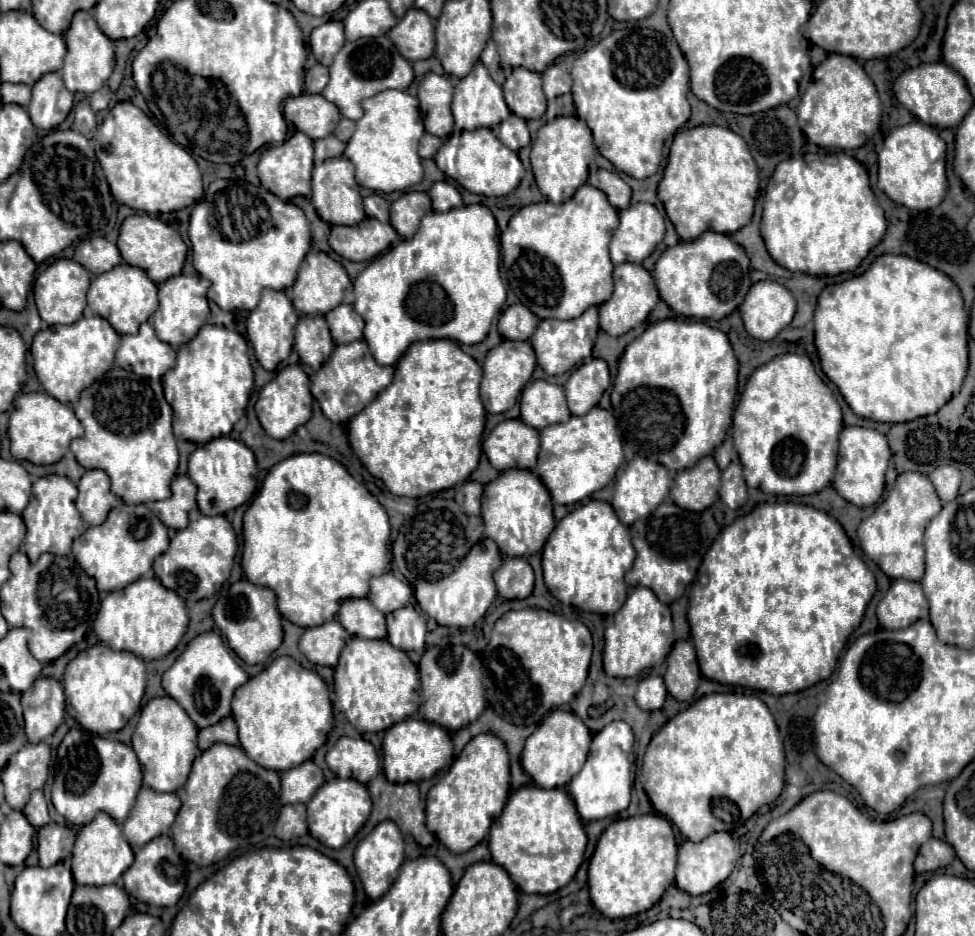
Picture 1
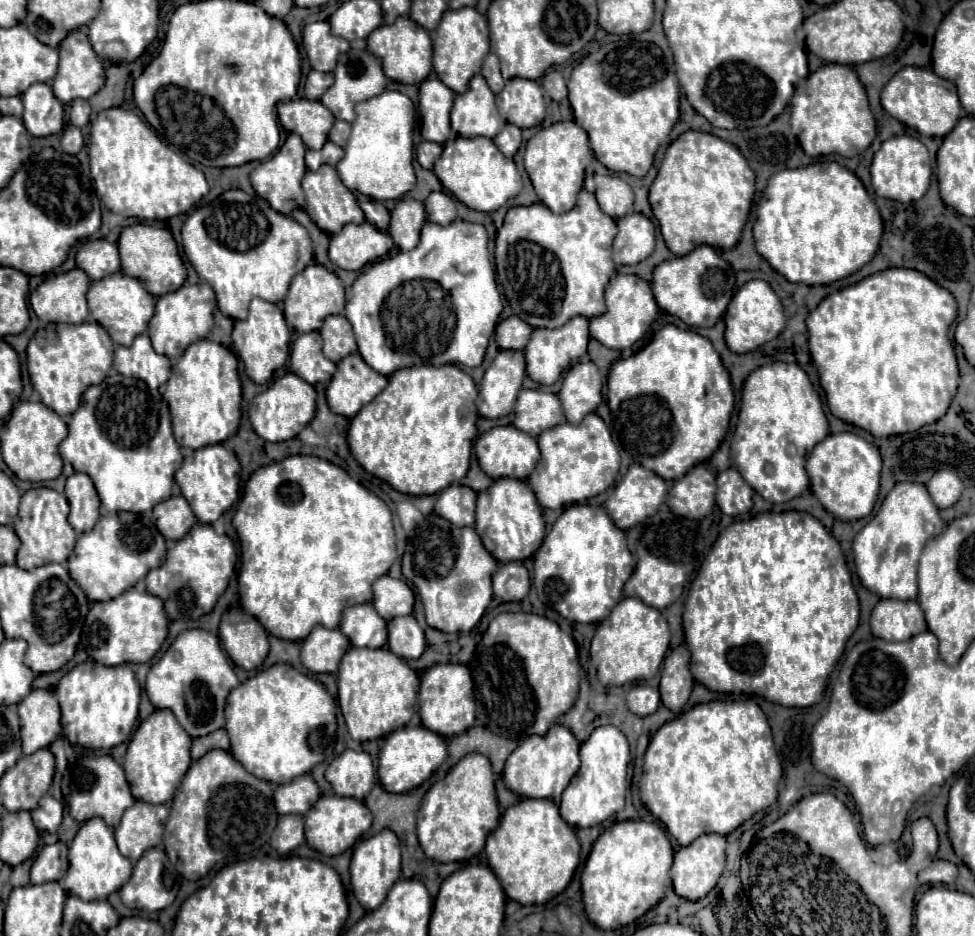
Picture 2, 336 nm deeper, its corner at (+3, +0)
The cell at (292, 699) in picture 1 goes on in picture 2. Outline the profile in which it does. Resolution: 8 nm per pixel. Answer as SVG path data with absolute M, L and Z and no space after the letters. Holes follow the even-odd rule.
M276 663L266 671L250 677L230 691L226 703L226 731L230 735L230 753L244 763L244 769L258 779L270 783L288 783L294 777L310 773L314 765L326 759L326 749L334 741L336 733L336 705L332 695L316 679L296 671L286 663Z

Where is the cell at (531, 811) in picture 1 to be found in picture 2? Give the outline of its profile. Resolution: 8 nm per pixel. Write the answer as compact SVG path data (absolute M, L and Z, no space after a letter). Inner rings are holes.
M520 799L502 813L500 825L488 835L486 855L510 899L522 905L542 905L568 887L580 861L580 841L550 799Z

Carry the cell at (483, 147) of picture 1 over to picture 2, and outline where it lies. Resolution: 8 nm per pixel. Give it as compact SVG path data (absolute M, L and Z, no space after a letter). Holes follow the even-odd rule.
M458 137L446 142L432 171L458 201L476 211L492 213L522 191L522 179L514 161L504 157L488 137Z

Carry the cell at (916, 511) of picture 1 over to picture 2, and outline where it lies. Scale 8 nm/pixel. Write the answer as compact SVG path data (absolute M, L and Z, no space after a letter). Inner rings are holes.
M896 483L886 495L880 511L854 537L856 573L866 589L888 599L918 597L918 559L924 543L942 531L938 507L920 483Z

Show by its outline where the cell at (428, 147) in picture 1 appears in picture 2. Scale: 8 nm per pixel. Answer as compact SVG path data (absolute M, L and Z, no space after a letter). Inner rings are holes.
M420 141L416 147L416 159L424 169L432 169L434 161L440 157L442 153L442 145L440 143L432 143L432 141Z

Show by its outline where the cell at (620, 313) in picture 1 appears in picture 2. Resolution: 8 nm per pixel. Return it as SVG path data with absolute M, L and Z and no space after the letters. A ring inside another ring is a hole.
M614 275L606 287L606 307L608 309L604 315L590 319L590 335L598 339L604 347L620 351L642 339L658 313L650 283L646 283L638 275Z

